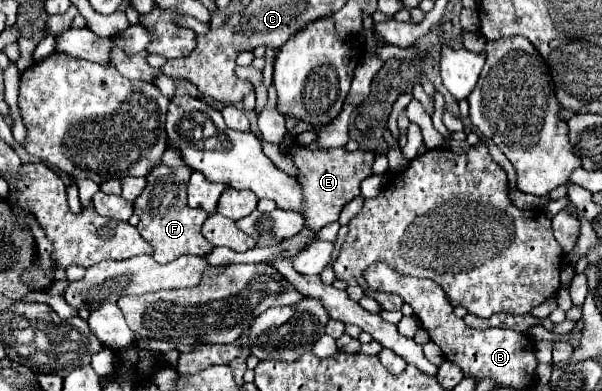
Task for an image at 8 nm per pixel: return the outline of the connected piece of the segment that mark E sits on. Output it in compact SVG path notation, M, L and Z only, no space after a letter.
M295 145L291 149L291 155L295 157L295 165L299 167L299 181L303 187L305 227L315 233L323 229L327 223L337 221L345 203L349 203L359 195L359 185L363 179L371 175L371 165L375 161L373 153L363 153L363 151L347 153L345 149L309 151Z

